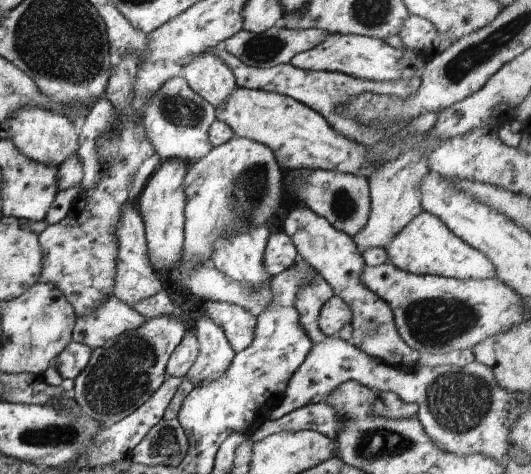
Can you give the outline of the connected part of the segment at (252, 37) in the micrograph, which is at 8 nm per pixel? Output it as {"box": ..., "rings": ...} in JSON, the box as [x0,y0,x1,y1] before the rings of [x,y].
{"box":[221,25,331,68],"rings":[[[276,25],[263,33],[240,29],[236,34],[223,41],[221,46],[236,58],[239,58],[244,64],[270,68],[292,62],[298,53],[314,48],[317,44],[322,43],[324,39],[327,39],[328,35],[331,34],[317,28],[289,29],[288,27]]]}

